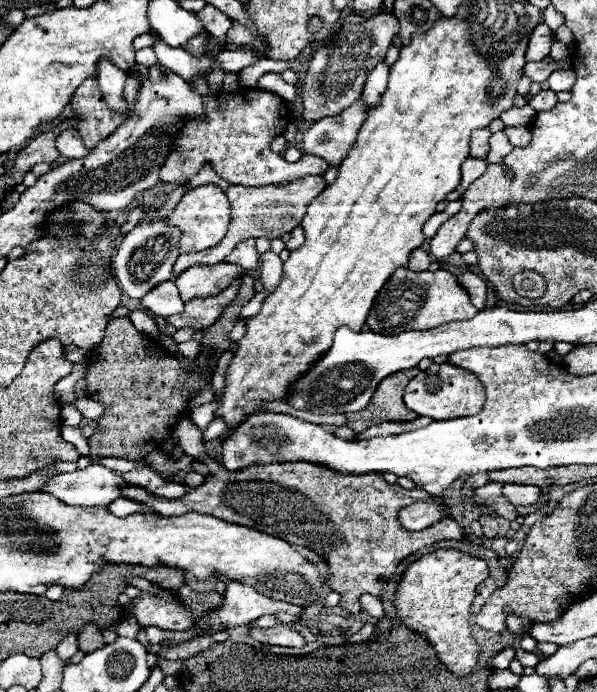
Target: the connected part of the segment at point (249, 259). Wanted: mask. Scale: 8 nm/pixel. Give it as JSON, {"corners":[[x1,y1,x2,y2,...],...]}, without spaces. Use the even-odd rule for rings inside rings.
{"corners":[[242,240,228,256,226,256,226,262,232,262,232,264,238,264,242,266,244,270,254,270,258,268,258,262,260,262,260,254,256,252,256,240]]}

